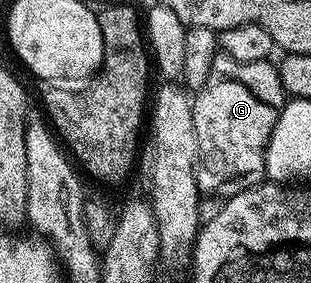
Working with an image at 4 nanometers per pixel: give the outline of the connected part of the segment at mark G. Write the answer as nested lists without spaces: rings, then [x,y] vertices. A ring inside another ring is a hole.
[[[217,55],[211,74],[207,74],[207,82],[196,89],[192,97],[197,139],[197,188],[201,193],[209,198],[228,198],[254,188],[266,179],[265,147],[286,99],[287,93],[281,84],[281,73],[276,63],[269,60],[235,62],[235,58],[230,56]]]

